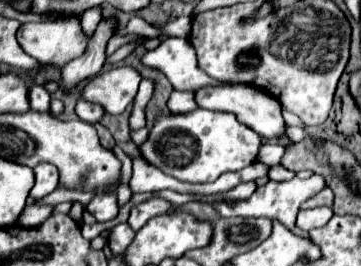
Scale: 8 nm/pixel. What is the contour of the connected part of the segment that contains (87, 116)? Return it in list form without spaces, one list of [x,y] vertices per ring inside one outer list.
[[[79,100],[75,104],[75,114],[83,120],[83,122],[91,122],[91,124],[97,124],[103,116],[103,108],[99,104],[89,104],[85,100]]]

